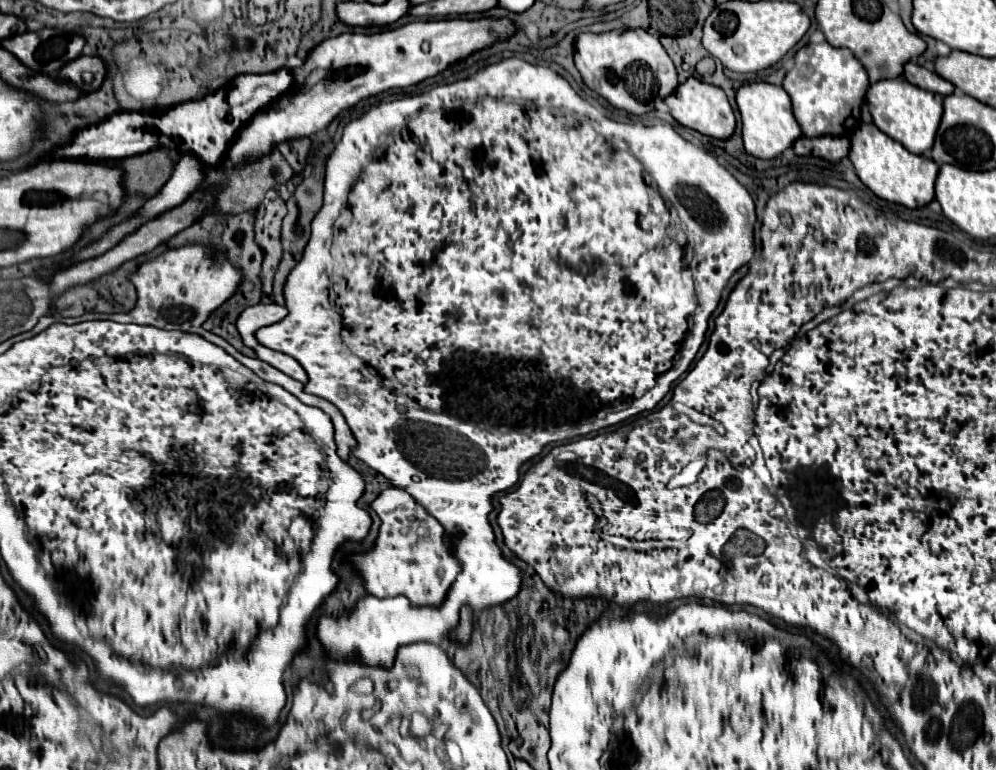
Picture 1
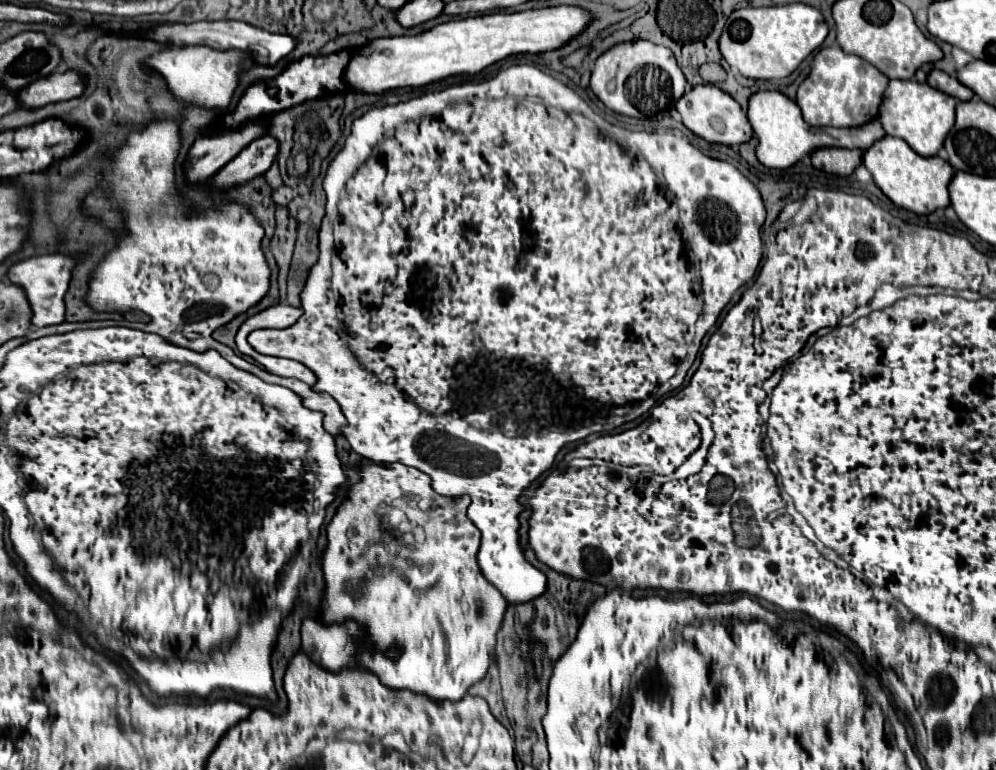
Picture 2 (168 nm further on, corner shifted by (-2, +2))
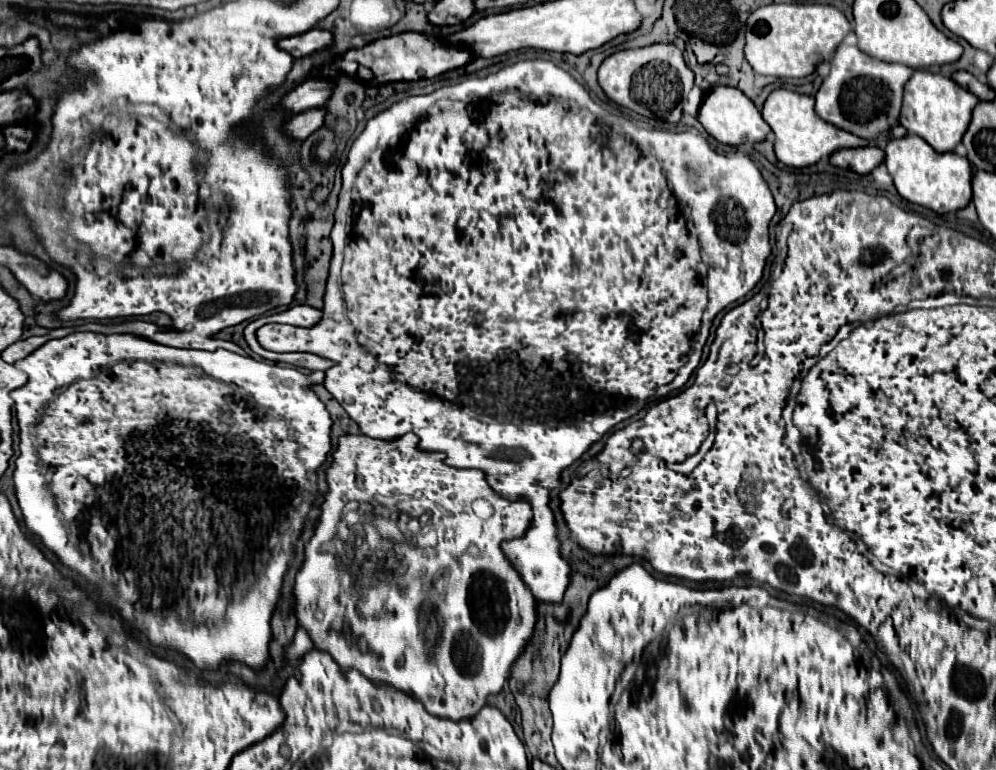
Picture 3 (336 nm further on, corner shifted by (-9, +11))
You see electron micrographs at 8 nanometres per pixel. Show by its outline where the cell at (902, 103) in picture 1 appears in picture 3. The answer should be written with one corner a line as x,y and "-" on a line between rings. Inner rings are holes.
914,71
910,81
906,81
906,91
902,99
902,113
900,113
900,125
906,127
908,133
914,133
928,141
936,151
952,151
956,143
960,143
964,131
968,129
970,115
974,105
980,99
972,95
970,91
962,89
956,81
934,75
930,71

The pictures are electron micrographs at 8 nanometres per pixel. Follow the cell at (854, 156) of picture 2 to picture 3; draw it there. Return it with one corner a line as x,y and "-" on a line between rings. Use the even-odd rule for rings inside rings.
854,147
840,149
830,157
830,163
842,169
850,169
854,173
870,173
884,161
884,151
878,147

